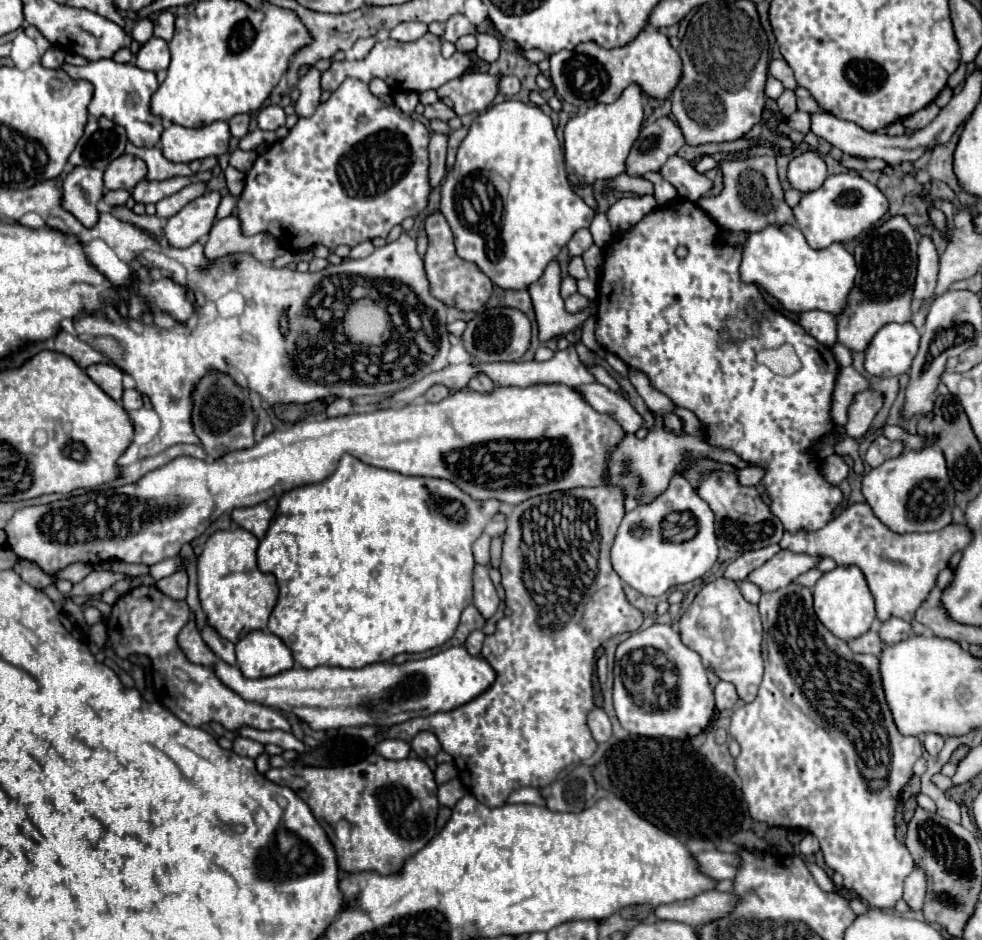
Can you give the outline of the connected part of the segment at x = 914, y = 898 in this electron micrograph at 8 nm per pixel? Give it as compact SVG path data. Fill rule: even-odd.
M914 868L912 874L904 880L904 900L912 906L912 910L922 910L922 902L926 896L926 876L922 868Z

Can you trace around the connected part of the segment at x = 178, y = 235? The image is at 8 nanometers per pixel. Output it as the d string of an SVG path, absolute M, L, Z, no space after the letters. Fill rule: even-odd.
M206 192L204 196L186 204L168 220L168 226L164 228L168 244L172 244L174 248L188 248L194 242L202 240L216 220L218 204L220 192Z

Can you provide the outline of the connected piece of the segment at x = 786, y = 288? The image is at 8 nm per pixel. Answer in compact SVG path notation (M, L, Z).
M794 224L774 226L760 232L748 232L742 244L740 280L744 284L762 286L790 312L824 310L838 314L846 306L848 292L854 286L856 262L854 256L842 244L830 244L828 248L814 250L808 246L804 234Z

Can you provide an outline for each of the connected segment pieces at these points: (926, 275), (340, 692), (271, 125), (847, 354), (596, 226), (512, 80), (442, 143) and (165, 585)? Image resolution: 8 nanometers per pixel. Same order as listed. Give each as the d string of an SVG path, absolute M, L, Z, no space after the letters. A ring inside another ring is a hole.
M922 236L918 244L918 276L916 276L914 298L920 300L932 298L936 276L938 276L938 254L934 242L930 236Z
M452 646L448 650L442 650L430 658L424 660L408 660L404 664L370 664L360 670L348 670L348 668L292 668L286 672L280 672L276 676L256 678L248 680L242 676L238 666L218 662L212 666L216 676L222 684L226 684L230 690L240 694L244 700L252 700L270 708L280 708L286 712L296 714L304 722L310 724L312 730L332 730L332 728L346 728L346 726L392 726L406 722L410 718L428 716L436 712L448 712L456 706L462 706L476 696L480 696L484 690L490 688L490 684L496 680L494 668L484 660L482 656L472 656L466 646Z
M264 106L258 112L258 128L260 130L276 130L280 126L284 126L286 122L286 114L282 110L282 106Z
M836 344L836 346L832 348L832 354L834 354L834 358L838 360L840 366L850 366L850 364L852 364L852 352L850 352L846 346Z
M596 214L596 218L594 218L592 224L590 224L590 232L592 232L594 244L596 244L596 246L602 246L602 248L608 246L608 244L612 242L612 238L614 238L606 214Z
M502 76L500 80L500 92L506 96L514 96L520 92L520 80L516 76Z
M432 134L430 138L430 184L436 188L446 174L448 134Z
M184 570L162 578L156 582L156 588L160 588L160 592L164 592L166 596L174 598L174 600L184 600L186 598L186 588L188 588L188 576Z

